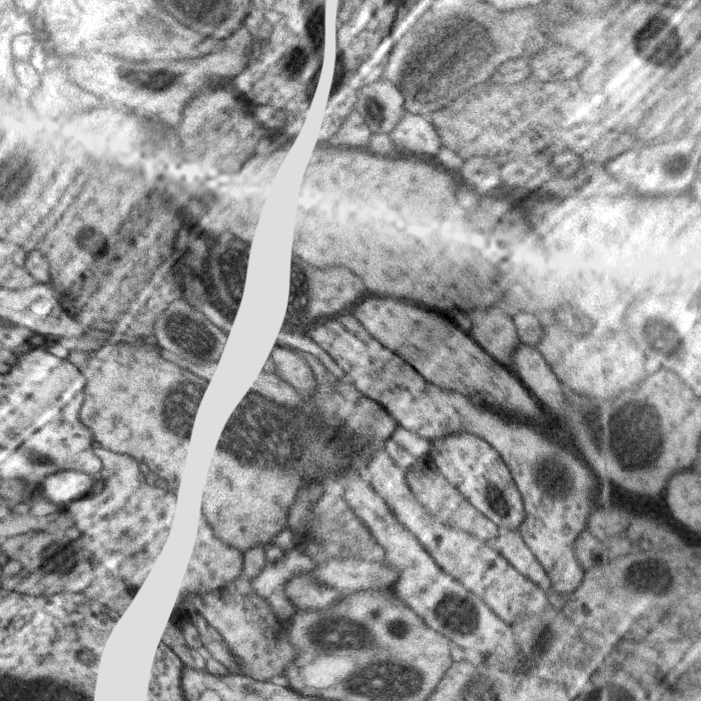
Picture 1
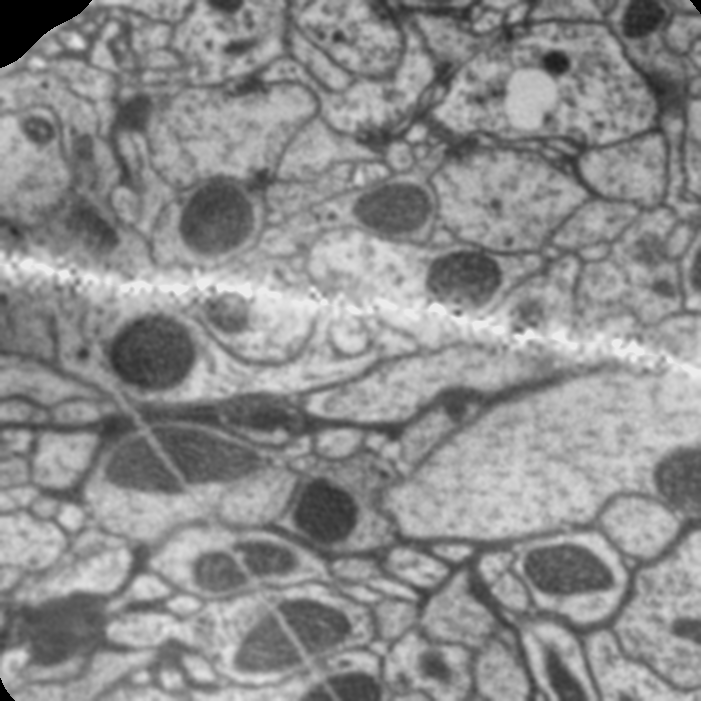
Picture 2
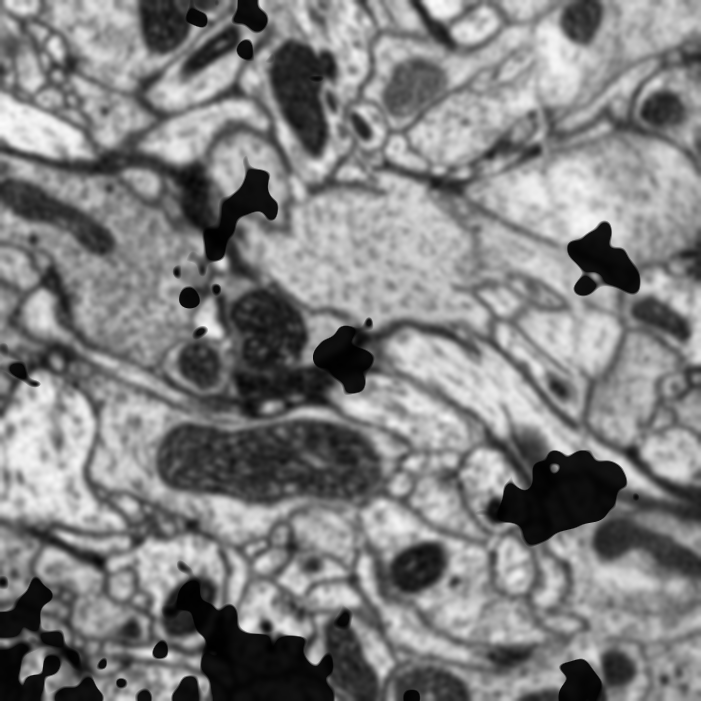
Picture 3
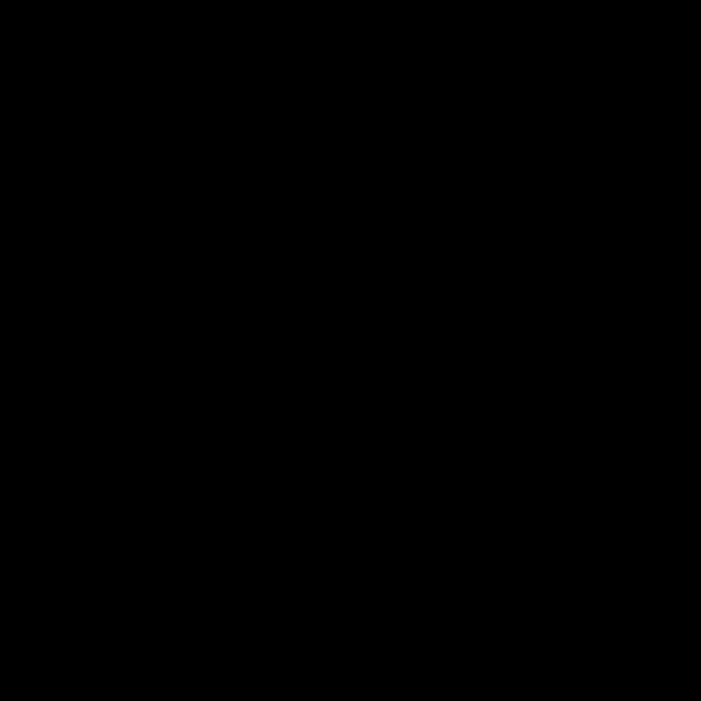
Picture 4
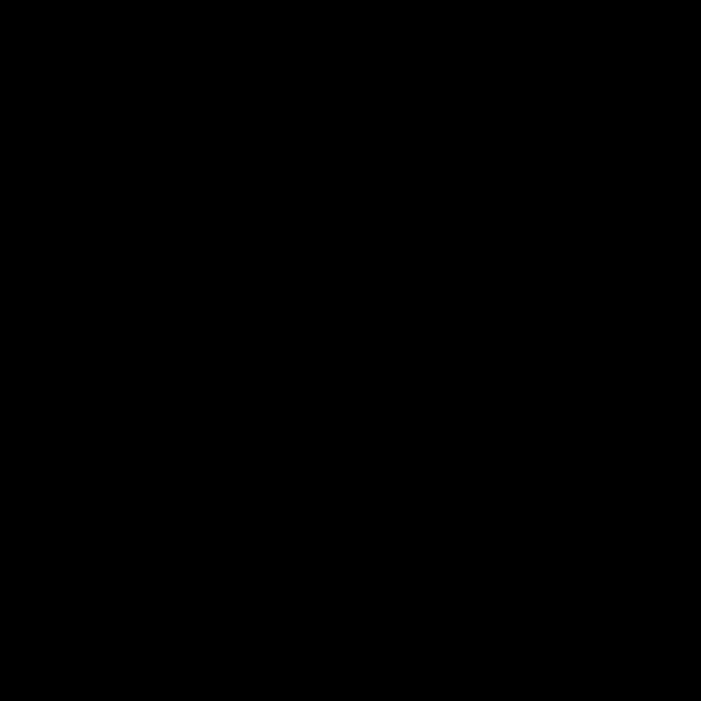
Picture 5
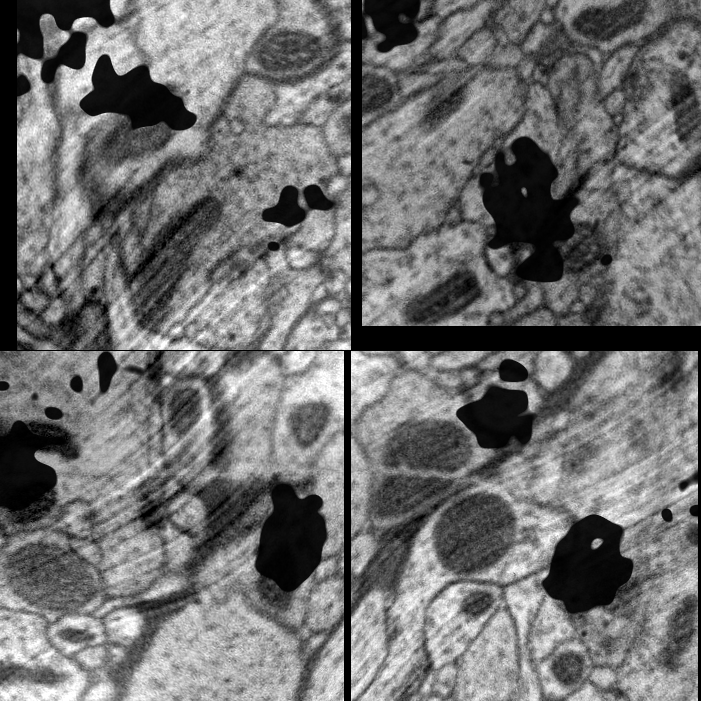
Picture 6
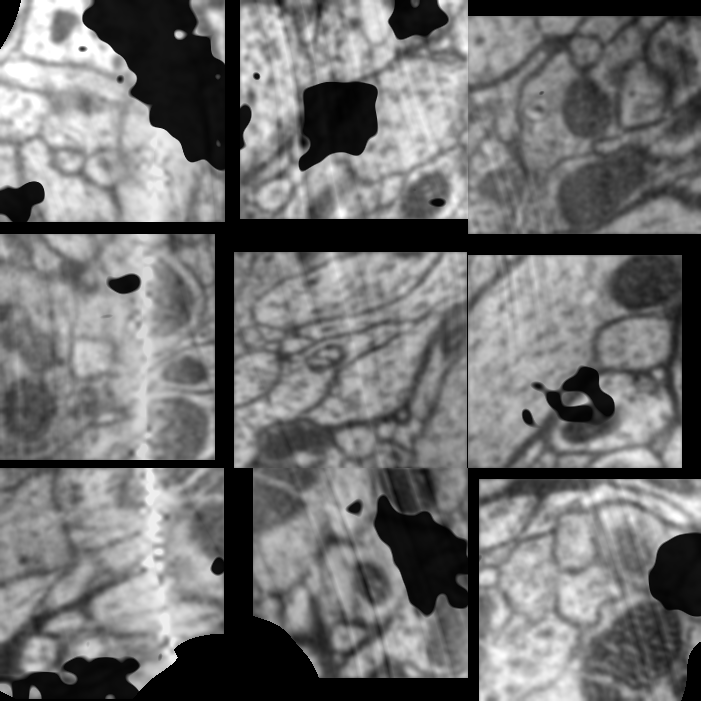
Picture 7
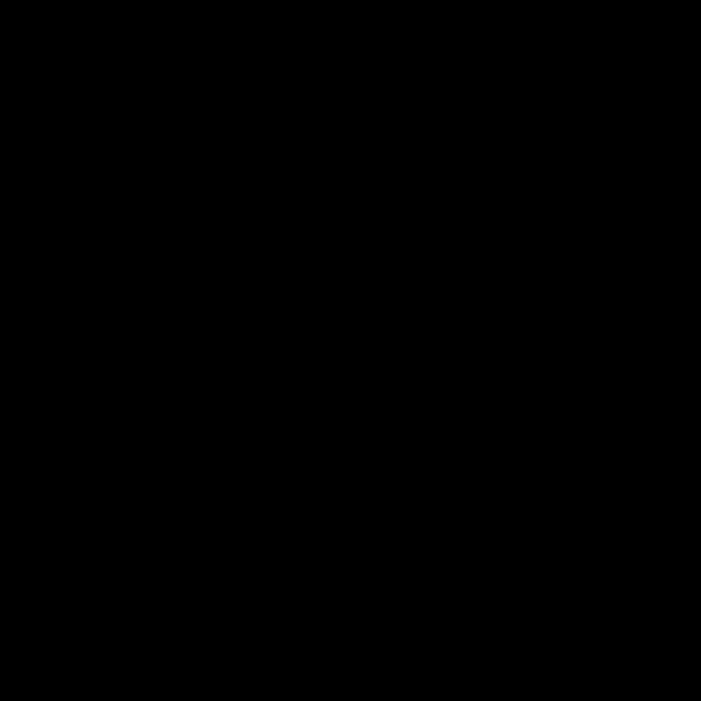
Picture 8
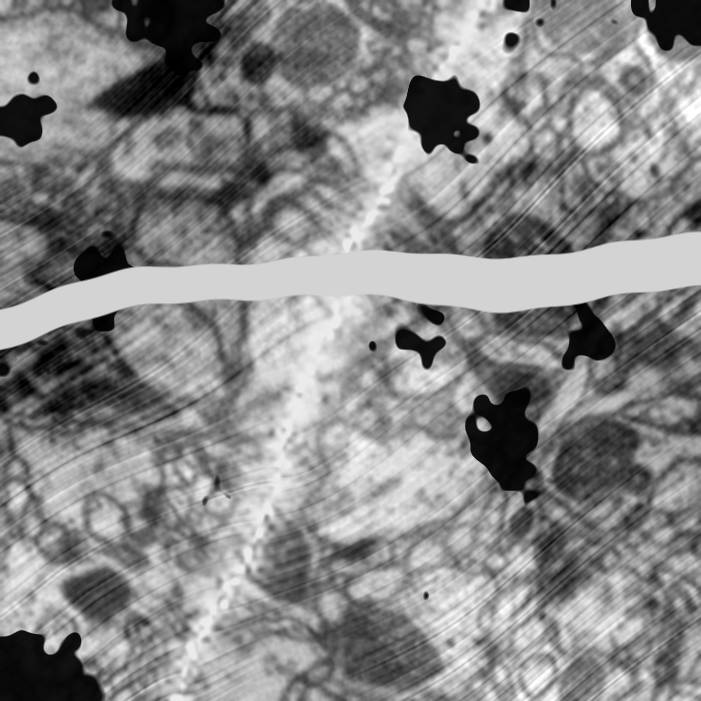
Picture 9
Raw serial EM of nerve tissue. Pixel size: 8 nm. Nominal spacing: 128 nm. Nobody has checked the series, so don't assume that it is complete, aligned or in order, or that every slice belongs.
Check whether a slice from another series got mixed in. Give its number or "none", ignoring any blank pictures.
9

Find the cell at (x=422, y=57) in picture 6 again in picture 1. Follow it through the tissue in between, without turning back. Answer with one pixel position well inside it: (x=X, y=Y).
(x=290, y=367)

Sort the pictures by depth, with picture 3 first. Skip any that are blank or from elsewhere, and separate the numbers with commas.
3, 1, 6, 7, 2

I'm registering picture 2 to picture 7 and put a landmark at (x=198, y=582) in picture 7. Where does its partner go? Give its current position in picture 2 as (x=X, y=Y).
(x=85, y=481)

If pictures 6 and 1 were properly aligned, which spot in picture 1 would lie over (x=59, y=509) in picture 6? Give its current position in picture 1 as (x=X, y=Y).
(x=553, y=44)

